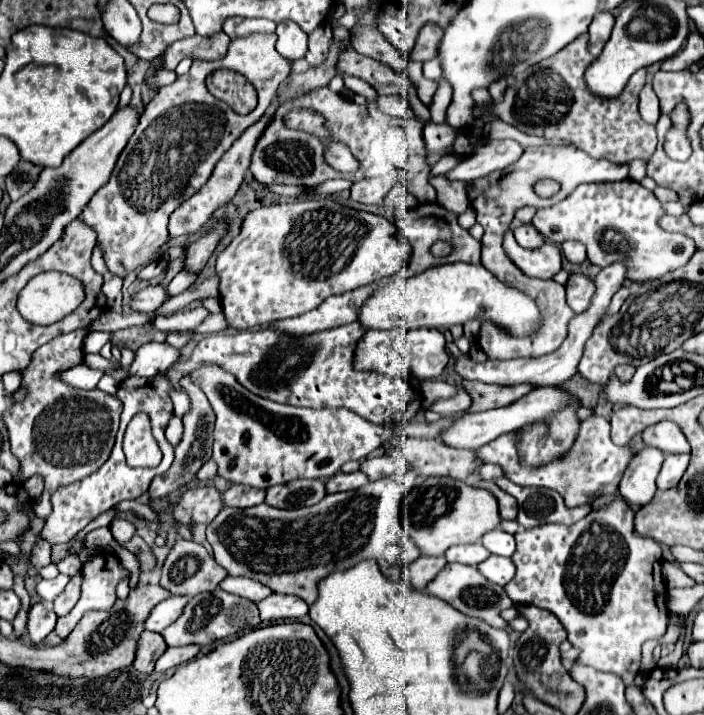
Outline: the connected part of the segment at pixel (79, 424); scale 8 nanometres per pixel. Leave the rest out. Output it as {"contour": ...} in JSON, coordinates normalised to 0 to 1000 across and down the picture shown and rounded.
{"contour":[[[105,462],[99,467],[85,467],[80,470],[80,476],[71,476],[68,481],[63,481],[60,487],[54,487],[45,495],[45,506],[40,515],[31,517],[31,540],[40,543],[40,554],[34,557],[34,562],[20,565],[9,579],[6,579],[6,590],[9,599],[14,604],[14,621],[17,621],[17,635],[26,638],[31,657],[28,666],[37,671],[45,663],[57,663],[65,674],[65,683],[60,688],[57,697],[48,699],[45,710],[51,716],[51,722],[57,724],[68,724],[74,716],[74,705],[71,705],[71,691],[80,688],[80,683],[97,680],[108,671],[116,671],[119,666],[128,666],[131,660],[136,660],[156,638],[159,632],[159,621],[168,604],[168,590],[170,590],[170,576],[173,576],[173,562],[165,559],[165,554],[153,554],[142,545],[111,545],[102,543],[85,531],[80,531],[80,520],[91,517],[91,515],[102,515],[108,509],[116,506],[116,481],[119,473],[125,470],[125,462]]]}

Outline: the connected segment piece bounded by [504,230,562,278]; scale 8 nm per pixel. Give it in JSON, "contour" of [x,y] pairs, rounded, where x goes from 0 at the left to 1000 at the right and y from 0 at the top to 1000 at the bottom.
{"contour":[[[722,322],[716,330],[716,350],[722,361],[736,369],[736,375],[750,386],[784,389],[798,378],[798,355],[790,341],[773,341],[761,350],[747,350],[736,344],[730,327]]]}

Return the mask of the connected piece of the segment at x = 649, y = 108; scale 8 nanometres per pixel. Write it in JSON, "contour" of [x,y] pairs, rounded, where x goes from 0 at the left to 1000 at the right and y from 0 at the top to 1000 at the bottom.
{"contour":[[[918,115],[912,129],[909,129],[909,159],[918,171],[923,173],[932,173],[935,171],[935,162],[938,162],[938,148],[935,148],[935,134],[932,129],[926,126],[926,117]]]}

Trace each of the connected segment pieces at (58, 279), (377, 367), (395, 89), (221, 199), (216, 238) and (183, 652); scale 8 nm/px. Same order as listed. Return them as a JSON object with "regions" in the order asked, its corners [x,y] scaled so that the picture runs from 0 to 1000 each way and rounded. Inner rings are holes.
{"regions":[[[[63,380],[63,383],[48,386],[31,403],[31,408],[26,414],[26,434],[45,453],[68,456],[68,453],[82,450],[85,445],[97,442],[102,434],[108,434],[116,420],[119,420],[119,406],[116,406],[114,392],[108,392],[97,383],[88,383],[88,380]]],[[[526,462],[520,464],[503,492],[503,515],[506,517],[531,517],[551,526],[574,526],[577,512],[557,490],[557,470],[563,464],[551,462]]],[[[500,67],[489,70],[480,78],[477,95],[486,103],[497,103],[497,106],[509,106],[509,109],[520,112],[537,131],[574,131],[585,120],[580,106],[568,106],[568,103],[557,101],[551,92],[545,92],[523,78],[514,78],[514,76],[503,73]]],[[[378,159],[369,165],[369,171],[358,173],[358,179],[352,179],[352,185],[347,185],[347,190],[341,190],[341,196],[332,199],[332,204],[313,221],[313,227],[307,229],[298,252],[284,263],[281,271],[276,271],[273,277],[267,277],[264,283],[259,283],[241,302],[241,310],[239,310],[239,322],[241,322],[241,330],[250,333],[256,327],[278,327],[287,322],[287,316],[293,313],[293,308],[301,302],[301,297],[313,288],[318,288],[341,263],[344,252],[347,252],[347,243],[355,232],[355,218],[358,218],[358,210],[361,210],[361,201],[366,196],[366,190],[375,185],[375,179],[381,176],[381,168],[386,165],[386,159]]],[[[310,310],[307,319],[295,327],[290,327],[287,333],[281,333],[267,350],[264,350],[264,364],[261,364],[261,372],[259,378],[261,380],[284,380],[290,372],[293,372],[293,364],[298,361],[298,355],[304,352],[307,341],[315,336],[315,330],[321,327],[321,313]]],[[[267,901],[267,903],[253,903],[253,906],[236,906],[236,912],[222,926],[222,937],[233,940],[239,934],[250,934],[250,931],[273,923],[281,912],[284,912],[281,901]]]]}

